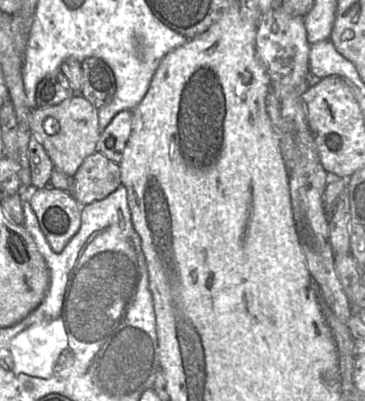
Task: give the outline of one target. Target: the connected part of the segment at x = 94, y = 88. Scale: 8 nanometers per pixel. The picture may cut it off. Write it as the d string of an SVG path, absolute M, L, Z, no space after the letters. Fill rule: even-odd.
M88 57L81 62L81 69L82 96L98 109L110 104L116 92L116 79L110 66L99 58Z

